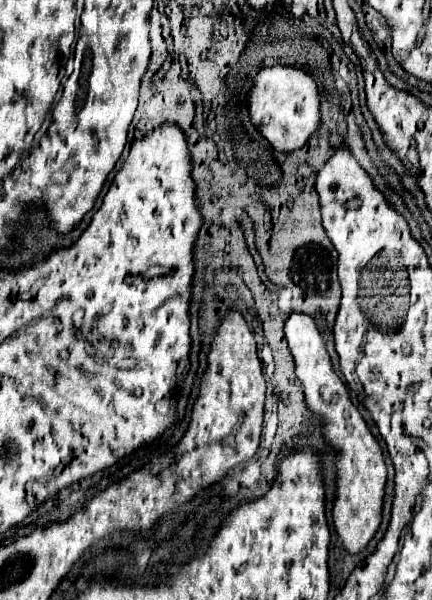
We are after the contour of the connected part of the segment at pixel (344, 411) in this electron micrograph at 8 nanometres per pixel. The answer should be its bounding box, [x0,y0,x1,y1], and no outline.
[285,312,387,554]

